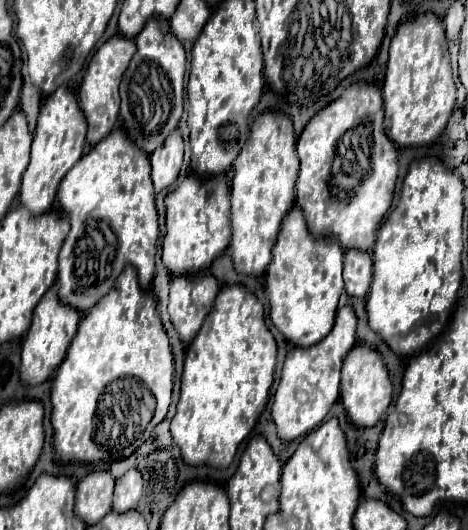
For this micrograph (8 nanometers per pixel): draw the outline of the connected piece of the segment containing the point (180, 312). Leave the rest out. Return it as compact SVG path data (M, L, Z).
M207 272L197 276L175 276L171 280L169 316L183 346L187 346L199 332L217 292L219 284Z

